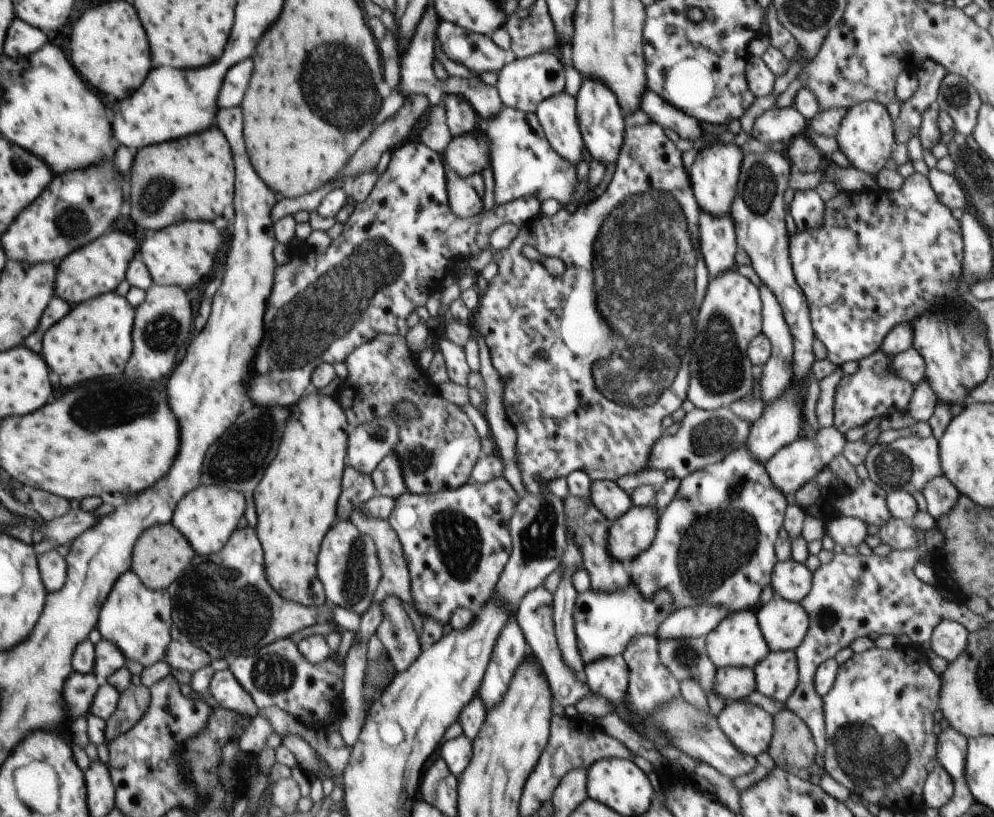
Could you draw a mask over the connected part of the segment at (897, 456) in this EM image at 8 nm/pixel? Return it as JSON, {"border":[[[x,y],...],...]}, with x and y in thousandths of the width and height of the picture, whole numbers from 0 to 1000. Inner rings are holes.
{"border":[[[915,532],[896,542],[881,542],[875,547],[870,562],[874,586],[891,602],[926,602],[939,585],[949,581],[945,557],[945,539],[940,534]]]}

